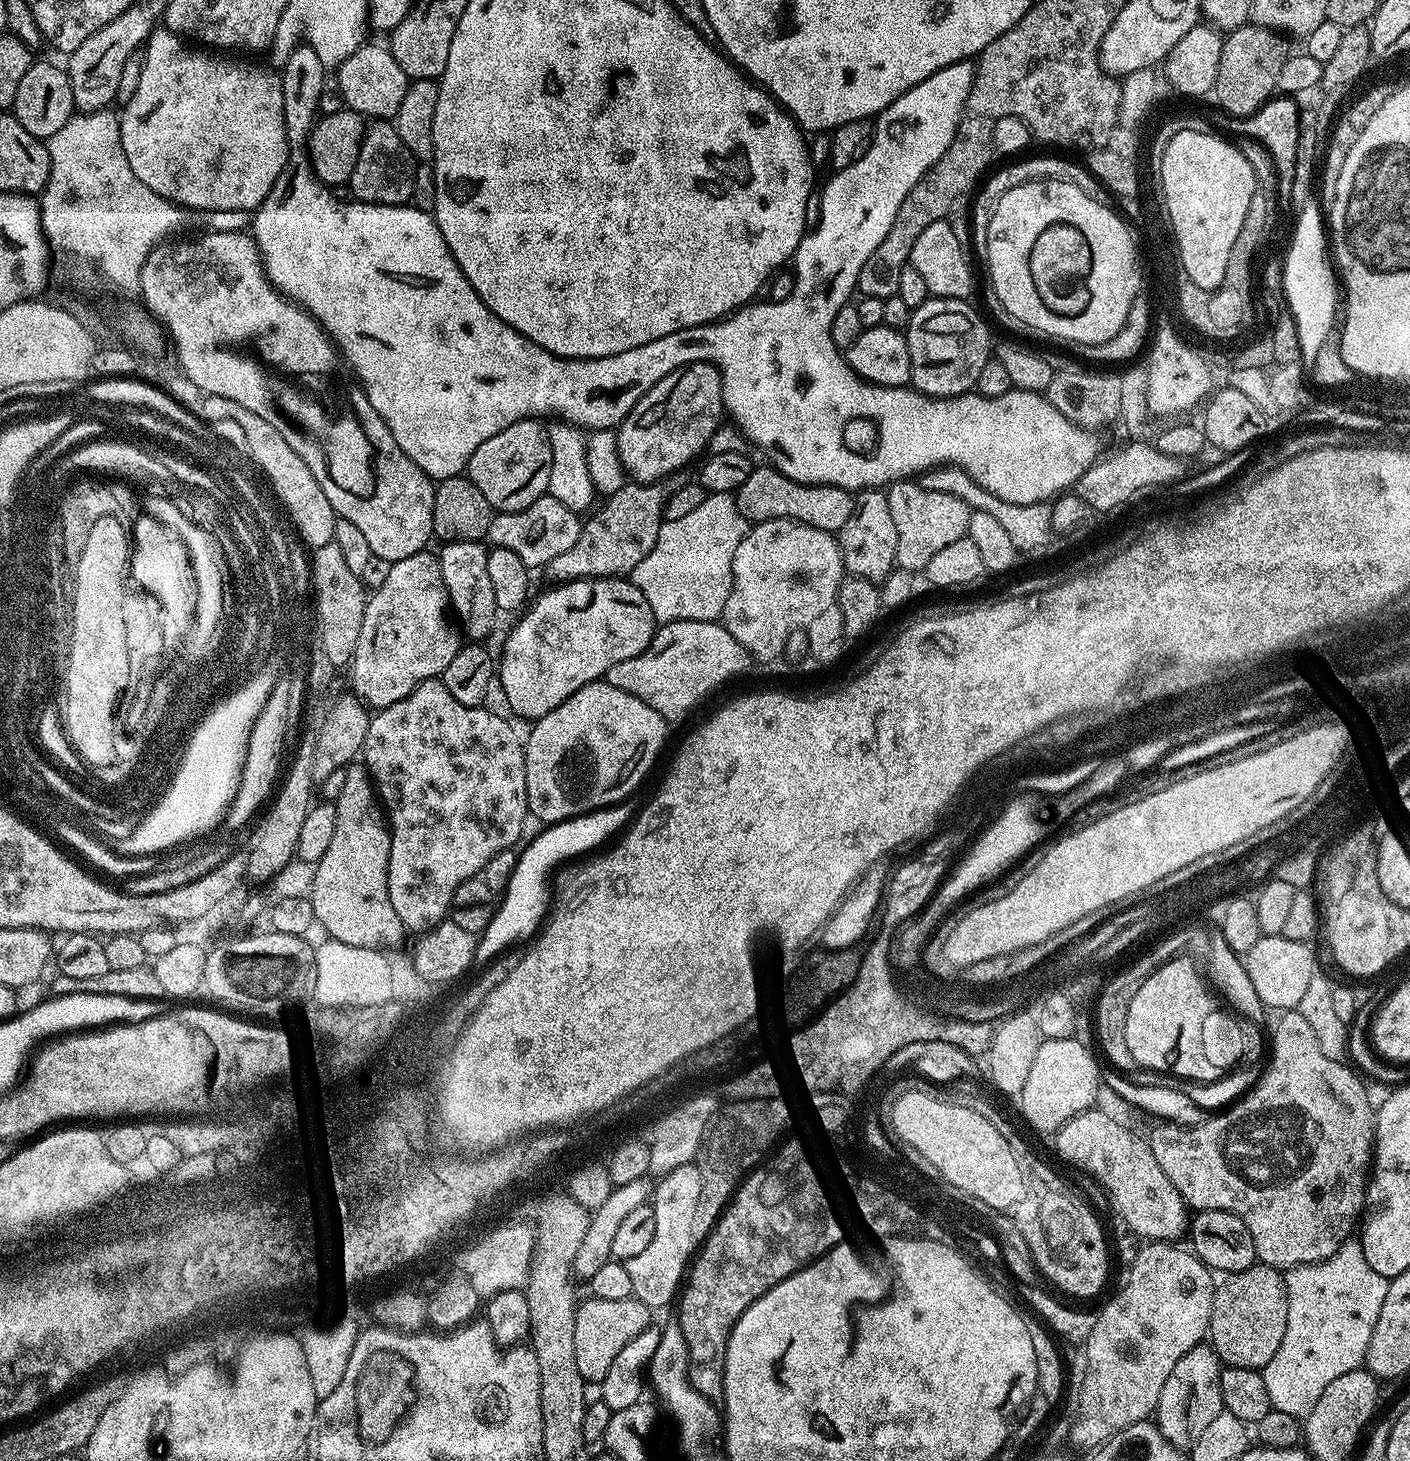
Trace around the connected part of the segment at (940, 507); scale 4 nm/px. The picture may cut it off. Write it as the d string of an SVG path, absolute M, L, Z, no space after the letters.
M905 478L887 485L886 495L890 502L890 515L894 517L894 530L898 530L896 563L901 569L919 573L930 562L930 558L938 554L938 550L968 535L972 509L962 502L962 498L954 498L954 494L938 494L938 490L926 490L915 479Z

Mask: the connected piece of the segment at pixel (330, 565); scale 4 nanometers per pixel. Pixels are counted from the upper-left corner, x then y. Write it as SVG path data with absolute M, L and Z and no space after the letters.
M335 542L315 549L310 556L311 565L311 591L314 593L315 625L316 633L321 636L323 651L336 670L351 665L352 655L358 646L358 634L362 634L362 618L364 617L364 605L366 603L366 591L364 592L364 580L356 576L346 566L342 559L342 550L338 550Z

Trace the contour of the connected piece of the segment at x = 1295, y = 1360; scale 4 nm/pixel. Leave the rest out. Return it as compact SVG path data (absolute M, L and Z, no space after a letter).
M1349 1238L1329 1260L1289 1268L1283 1277L1288 1288L1286 1335L1278 1354L1262 1371L1272 1407L1282 1414L1306 1418L1334 1378L1364 1364L1370 1334L1374 1334L1382 1302L1386 1302L1389 1277L1378 1274L1366 1262L1356 1238Z

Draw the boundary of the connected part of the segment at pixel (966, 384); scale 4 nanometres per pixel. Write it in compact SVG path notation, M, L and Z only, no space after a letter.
M930 298L922 306L912 309L912 317L906 329L910 362L912 363L911 387L917 392L938 398L967 396L975 389L982 366L993 355L994 339L988 333L988 324L971 308L968 300L941 300Z

